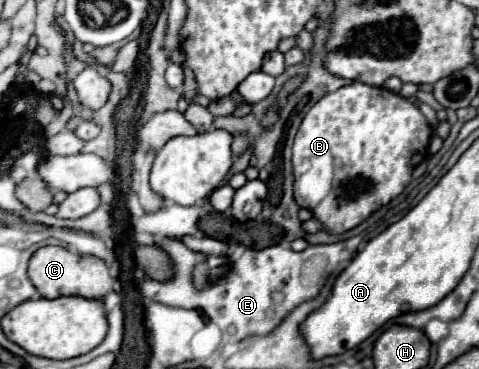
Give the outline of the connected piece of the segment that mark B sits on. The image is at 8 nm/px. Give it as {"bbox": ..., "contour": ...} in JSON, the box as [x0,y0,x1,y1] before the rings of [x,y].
{"bbox":[293,83,433,235],"contour":[[[351,83],[341,87],[333,93],[321,97],[303,117],[301,127],[295,135],[293,143],[293,197],[299,207],[305,207],[313,213],[317,221],[321,221],[323,229],[341,235],[365,219],[371,213],[385,207],[389,201],[399,197],[403,189],[411,181],[413,169],[425,159],[433,129],[427,123],[425,115],[407,101],[405,97],[385,89],[385,87],[371,87],[365,83]]]}

